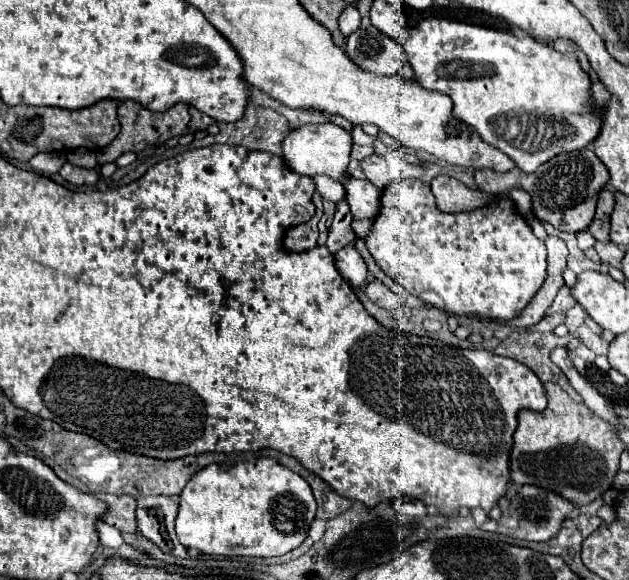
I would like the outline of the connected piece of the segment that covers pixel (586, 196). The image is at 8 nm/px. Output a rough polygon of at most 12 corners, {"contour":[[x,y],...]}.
{"contour":[[590,150],[534,174],[476,170],[490,194],[524,188],[534,214],[564,232],[590,226],[608,168]]}

